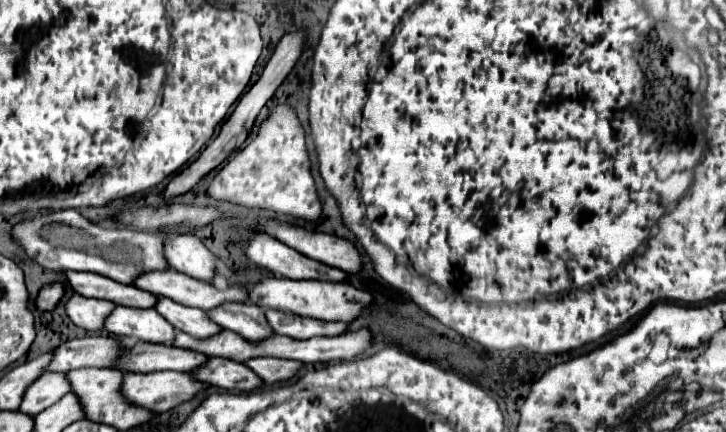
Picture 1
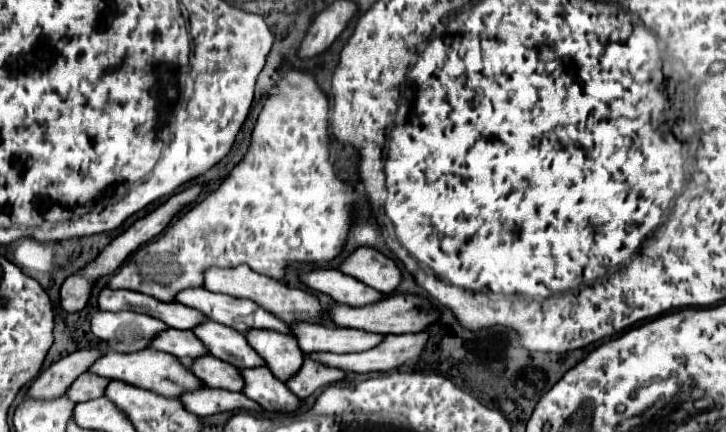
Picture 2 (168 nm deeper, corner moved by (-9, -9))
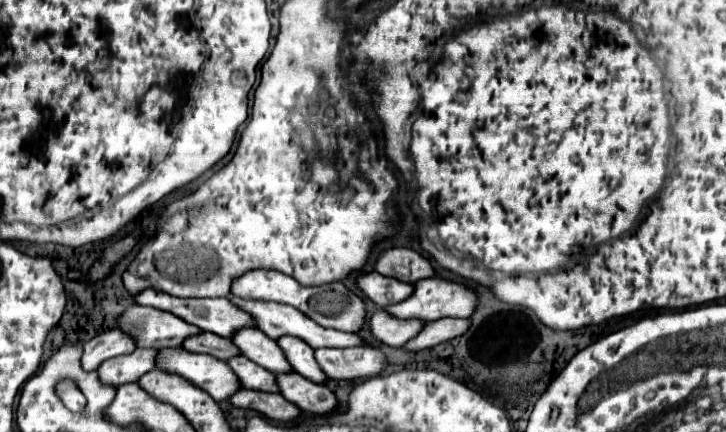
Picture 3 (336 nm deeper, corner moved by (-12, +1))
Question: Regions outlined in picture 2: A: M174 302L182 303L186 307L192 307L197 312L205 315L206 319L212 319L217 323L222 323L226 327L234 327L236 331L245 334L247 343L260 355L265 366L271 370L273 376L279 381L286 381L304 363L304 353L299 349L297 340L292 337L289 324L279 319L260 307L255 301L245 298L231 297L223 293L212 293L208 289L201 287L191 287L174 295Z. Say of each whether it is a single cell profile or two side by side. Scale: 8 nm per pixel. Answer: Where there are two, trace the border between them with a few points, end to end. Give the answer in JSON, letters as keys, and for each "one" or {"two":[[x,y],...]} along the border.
{"A":{"two":[[244,333],[250,328],[266,328],[290,334]]}}

